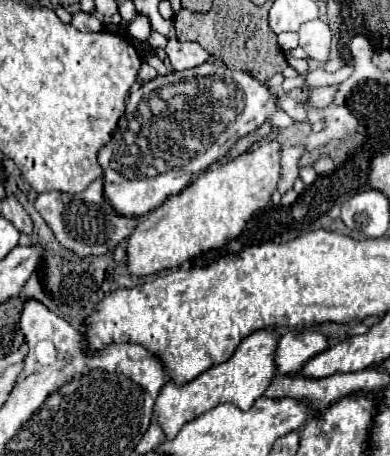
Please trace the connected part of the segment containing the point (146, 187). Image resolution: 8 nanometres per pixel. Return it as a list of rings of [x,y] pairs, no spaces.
[[[209,61],[195,69],[173,71],[169,75],[159,75],[145,81],[137,91],[131,91],[127,109],[121,115],[111,141],[105,143],[97,153],[97,161],[103,169],[105,201],[121,217],[149,215],[165,199],[181,193],[195,177],[225,157],[237,139],[257,131],[265,121],[277,129],[291,125],[291,117],[277,107],[277,95],[257,79],[255,71],[229,69]]]

